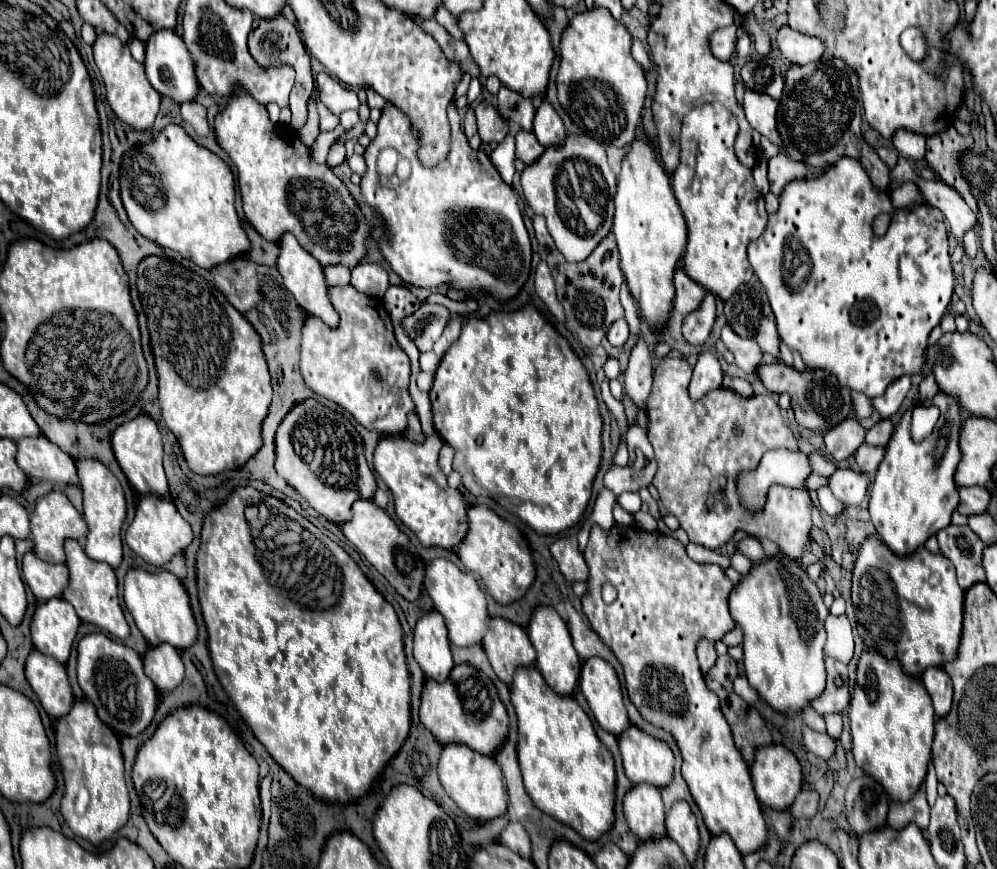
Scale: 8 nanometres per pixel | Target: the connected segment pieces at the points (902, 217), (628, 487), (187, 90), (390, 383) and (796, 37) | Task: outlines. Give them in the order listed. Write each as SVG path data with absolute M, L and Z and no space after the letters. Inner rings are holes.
M852 157L840 159L836 165L832 165L828 171L824 171L816 179L796 179L796 181L788 183L784 187L782 195L780 195L778 211L768 217L766 231L762 233L762 237L758 241L750 243L748 257L750 257L750 265L752 265L754 273L756 273L756 277L764 285L766 295L770 299L772 311L776 315L780 339L792 351L800 353L806 367L824 369L828 373L834 373L842 385L846 385L846 387L850 387L850 389L854 389L858 393L864 393L870 399L874 399L878 395L884 395L884 391L888 389L888 385L894 379L898 379L902 375L912 375L912 373L922 371L926 339L928 339L930 331L936 325L940 325L944 313L948 311L952 291L954 291L955 276L950 251L948 251L948 229L946 229L946 223L944 223L944 217L940 215L940 211L936 211L936 209L932 209L928 205L914 207L914 209L896 209L892 205L890 195L886 191L882 191L882 189L876 189L872 185L872 181L868 179L866 171L862 169L860 161L856 161ZM880 213L890 215L888 231L882 237L874 235L874 229L872 229L872 223Z
M612 465L608 469L608 473L604 475L604 487L610 489L616 497L620 497L622 493L628 493L628 491L630 493L636 493L640 487L652 483L654 473L656 473L656 467L654 465L648 465L644 469L644 475L634 465L628 465L628 467Z
M156 31L152 39L146 43L146 75L152 87L160 93L170 97L176 103L192 101L198 91L198 81L194 75L194 61L190 57L190 51L186 49L184 41L174 31Z
M352 285L330 287L328 297L340 315L338 327L328 327L318 317L308 317L302 327L302 351L300 351L300 371L306 385L320 397L342 405L354 415L358 423L366 429L378 431L382 435L398 435L406 429L406 415L414 409L412 397L408 393L410 385L410 359L392 339L384 339L384 321L374 299L360 295Z
M784 25L778 31L778 47L780 47L782 55L794 65L816 63L824 53L824 47L822 47L820 39L808 37L800 31L794 31L788 25Z

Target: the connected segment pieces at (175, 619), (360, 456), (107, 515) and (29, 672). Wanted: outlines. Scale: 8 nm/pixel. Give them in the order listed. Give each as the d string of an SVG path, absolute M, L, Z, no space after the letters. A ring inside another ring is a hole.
M140 567L130 569L124 577L124 603L150 645L170 643L176 649L186 649L196 641L196 621L192 617L188 593L182 581L170 571L150 573Z
M316 399L298 403L280 423L276 433L276 471L320 515L340 525L350 519L350 507L358 497L372 499L374 475L364 459L362 437L340 411Z
M76 459L76 469L80 477L80 489L84 497L84 519L88 525L88 535L84 543L84 553L94 561L104 561L114 569L122 561L122 521L126 517L126 501L118 479L100 463L98 459Z
M34 649L26 661L26 679L50 717L58 719L70 711L74 697L64 665Z

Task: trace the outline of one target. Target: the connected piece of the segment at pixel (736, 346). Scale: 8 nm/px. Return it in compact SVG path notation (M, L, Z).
M730 325L722 327L722 335L720 335L722 343L734 353L736 357L736 365L744 371L744 373L754 373L754 369L762 363L762 351L758 347L756 341L752 339L742 339L740 335L736 335L732 331Z

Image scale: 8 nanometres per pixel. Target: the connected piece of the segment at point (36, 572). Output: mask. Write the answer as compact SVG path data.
M32 551L22 559L22 575L38 601L60 597L68 583L68 569L64 565L50 565Z

